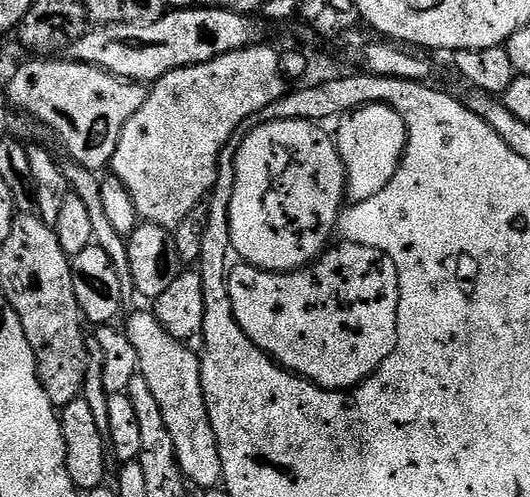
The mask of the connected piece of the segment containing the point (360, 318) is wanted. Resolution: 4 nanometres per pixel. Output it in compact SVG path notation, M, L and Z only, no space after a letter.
M345 243L330 251L329 257L319 260L314 267L303 267L293 274L270 276L254 266L238 263L230 269L228 292L232 311L265 352L281 350L281 346L269 346L269 342L329 342L329 350L309 350L309 358L301 354L301 371L305 370L305 366L313 366L313 383L325 387L325 378L337 378L337 382L333 382L333 390L344 390L356 386L372 374L369 342L393 342L399 282L394 277L390 261L372 249Z

